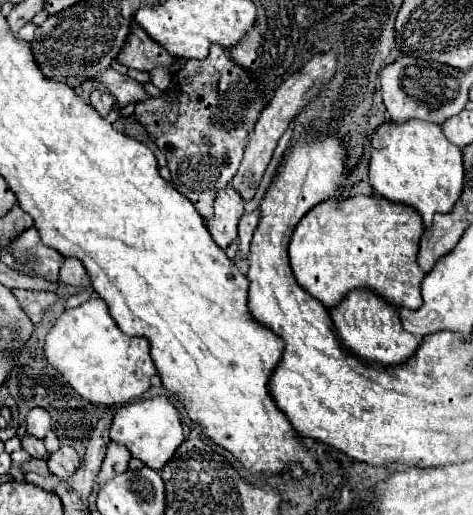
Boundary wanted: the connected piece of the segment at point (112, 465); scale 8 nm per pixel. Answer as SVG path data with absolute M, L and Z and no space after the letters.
M109 443L107 447L107 457L103 461L101 473L97 475L97 487L101 487L101 483L105 483L105 479L113 479L113 475L121 475L127 471L129 465L129 451L117 443Z

